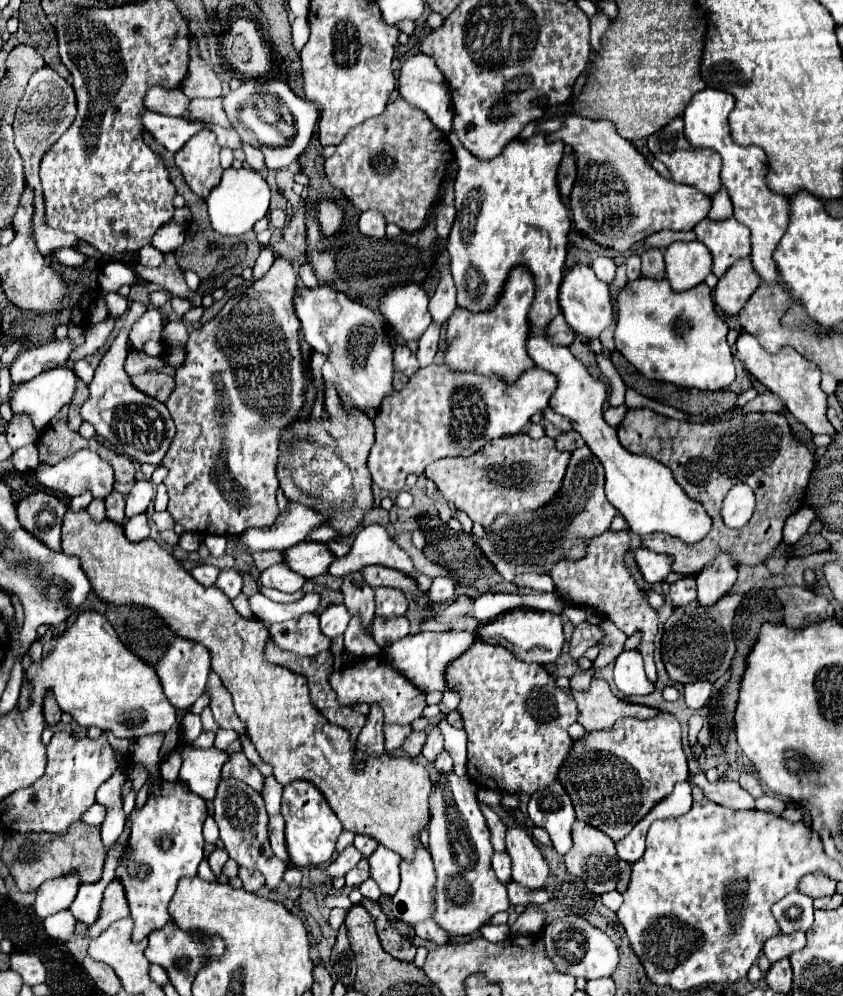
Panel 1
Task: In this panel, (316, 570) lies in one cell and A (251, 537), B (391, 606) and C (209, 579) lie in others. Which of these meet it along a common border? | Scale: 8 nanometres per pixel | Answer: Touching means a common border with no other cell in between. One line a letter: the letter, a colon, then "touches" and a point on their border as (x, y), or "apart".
A: touches (294, 544)
B: apart
C: apart

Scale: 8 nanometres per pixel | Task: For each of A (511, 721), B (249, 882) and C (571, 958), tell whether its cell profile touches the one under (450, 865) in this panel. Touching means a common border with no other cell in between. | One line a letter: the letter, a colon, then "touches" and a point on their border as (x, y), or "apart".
A: touches (474, 780)
B: apart
C: apart

